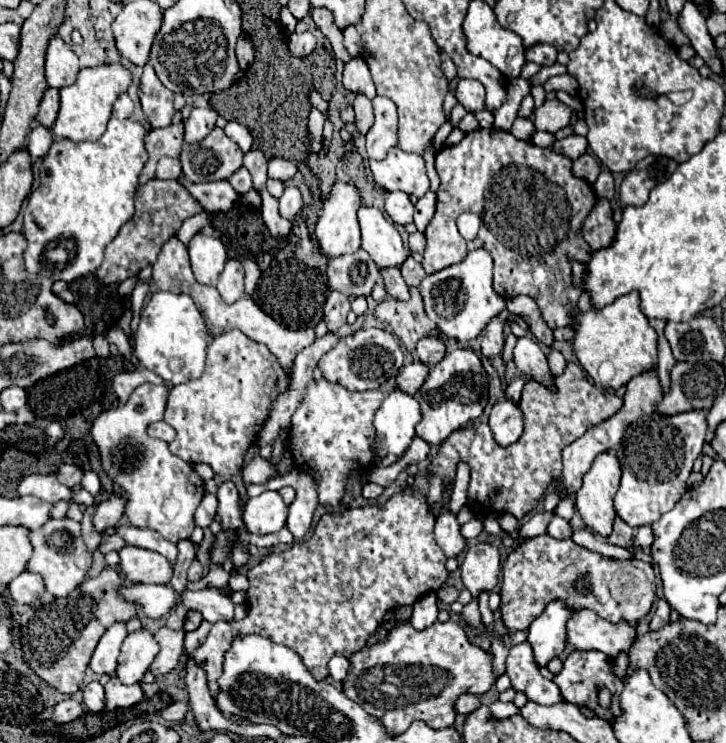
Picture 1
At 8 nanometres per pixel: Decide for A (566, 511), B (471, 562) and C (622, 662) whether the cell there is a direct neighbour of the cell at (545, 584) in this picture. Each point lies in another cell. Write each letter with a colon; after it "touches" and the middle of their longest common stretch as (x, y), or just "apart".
A: apart
B: touches (500, 575)
C: apart

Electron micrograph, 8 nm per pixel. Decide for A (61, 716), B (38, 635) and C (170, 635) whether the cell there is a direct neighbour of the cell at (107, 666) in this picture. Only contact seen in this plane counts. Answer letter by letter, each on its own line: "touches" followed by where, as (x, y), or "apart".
A: apart
B: touches (100, 638)
C: apart

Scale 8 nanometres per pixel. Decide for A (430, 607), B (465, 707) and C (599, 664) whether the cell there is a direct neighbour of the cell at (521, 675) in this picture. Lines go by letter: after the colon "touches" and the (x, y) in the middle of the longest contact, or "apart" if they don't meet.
A: apart
B: apart
C: touches (558, 689)

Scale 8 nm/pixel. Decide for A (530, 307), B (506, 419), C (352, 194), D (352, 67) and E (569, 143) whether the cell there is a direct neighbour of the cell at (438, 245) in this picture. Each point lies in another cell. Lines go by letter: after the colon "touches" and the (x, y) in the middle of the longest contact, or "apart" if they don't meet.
A: touches (538, 307)
B: apart
C: apart
D: apart
E: touches (560, 154)

